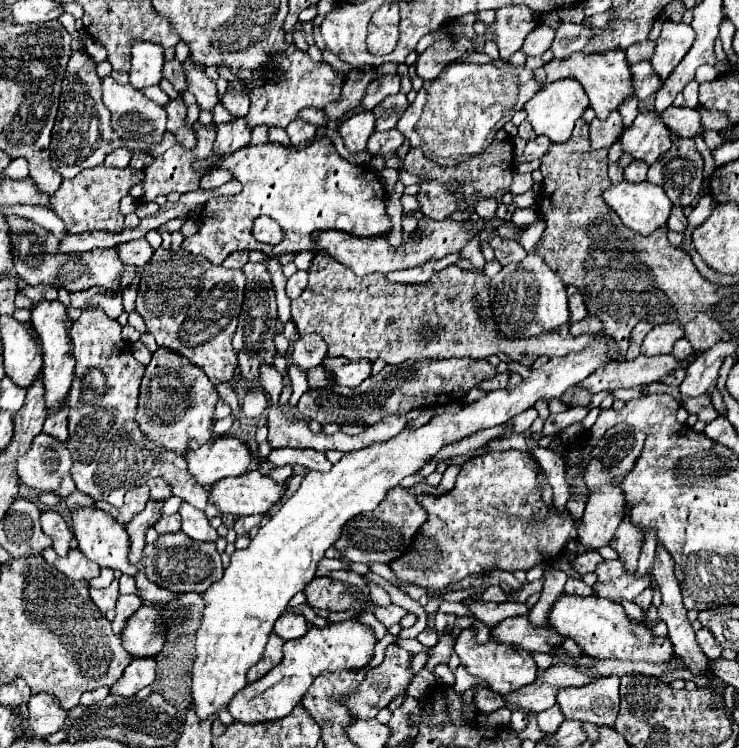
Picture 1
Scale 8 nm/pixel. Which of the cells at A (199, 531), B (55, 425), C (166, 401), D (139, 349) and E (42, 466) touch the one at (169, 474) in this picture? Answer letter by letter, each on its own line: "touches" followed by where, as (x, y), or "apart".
A: touches (192, 505)
B: touches (67, 421)
C: touches (142, 431)
D: touches (136, 359)
E: touches (71, 466)

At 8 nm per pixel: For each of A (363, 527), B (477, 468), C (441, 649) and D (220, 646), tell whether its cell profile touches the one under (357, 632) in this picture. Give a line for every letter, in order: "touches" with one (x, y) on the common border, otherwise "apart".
A: apart
B: apart
C: apart
D: touches (236, 695)

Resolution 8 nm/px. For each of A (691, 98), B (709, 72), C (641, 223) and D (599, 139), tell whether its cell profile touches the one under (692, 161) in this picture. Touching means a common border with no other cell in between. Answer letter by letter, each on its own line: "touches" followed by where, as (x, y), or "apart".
A: apart
B: apart
C: touches (663, 189)
D: apart

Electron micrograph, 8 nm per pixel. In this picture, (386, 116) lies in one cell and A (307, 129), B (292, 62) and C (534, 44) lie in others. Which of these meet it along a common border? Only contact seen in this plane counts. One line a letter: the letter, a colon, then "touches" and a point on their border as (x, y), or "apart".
A: apart
B: apart
C: apart

